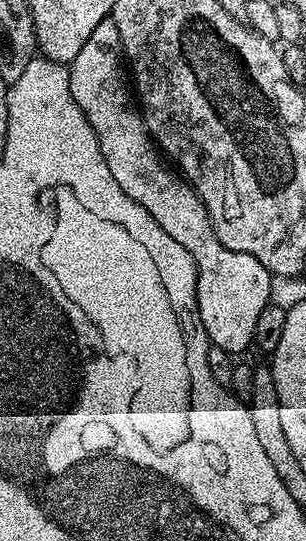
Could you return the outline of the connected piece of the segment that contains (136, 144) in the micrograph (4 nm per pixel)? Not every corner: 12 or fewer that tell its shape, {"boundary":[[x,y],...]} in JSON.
{"boundary":[[120,31],[69,62],[112,179],[198,268],[206,340],[251,348],[271,304],[260,259],[216,239],[132,100]]}

